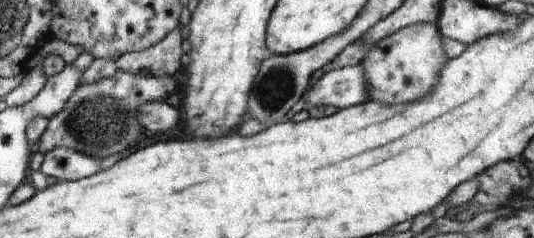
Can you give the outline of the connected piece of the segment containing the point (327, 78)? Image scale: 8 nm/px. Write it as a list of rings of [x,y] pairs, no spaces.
[[[345,66],[326,72],[303,94],[307,109],[313,106],[333,106],[337,109],[364,103],[369,98],[369,86],[363,76],[363,66]]]

